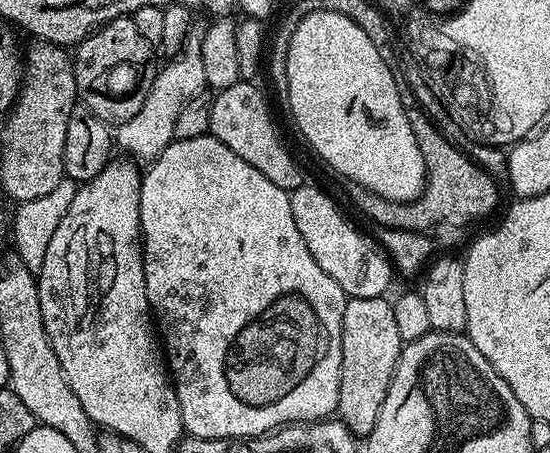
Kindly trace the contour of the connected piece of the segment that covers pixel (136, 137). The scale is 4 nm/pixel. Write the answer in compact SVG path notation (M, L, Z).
M194 30L190 32L185 47L172 57L173 60L165 69L158 71L153 77L153 84L149 87L147 98L143 106L139 106L139 114L127 123L120 125L115 132L115 144L122 153L128 154L134 161L152 162L168 144L174 141L175 122L179 118L179 110L195 98L195 94L206 91L205 75L203 74L203 58L201 57L202 33Z

